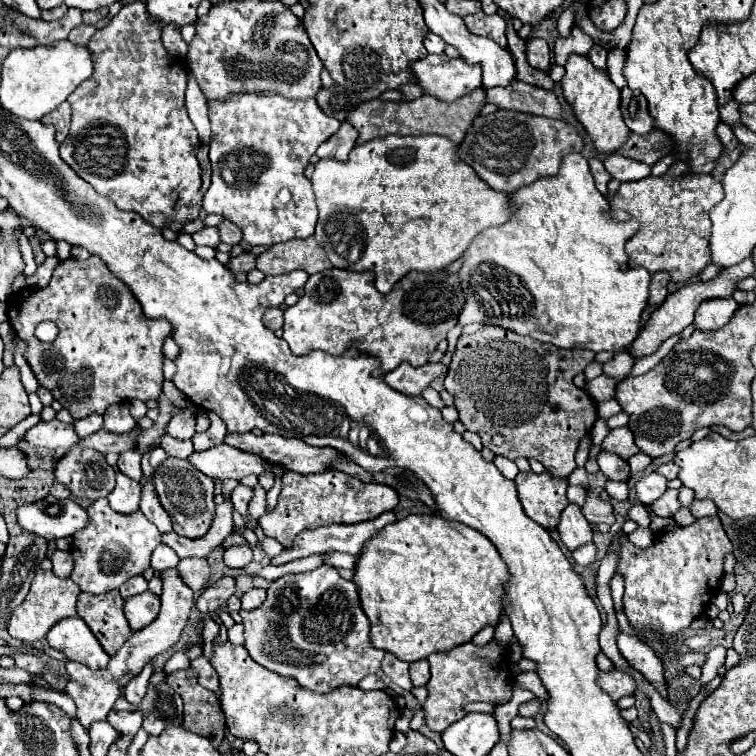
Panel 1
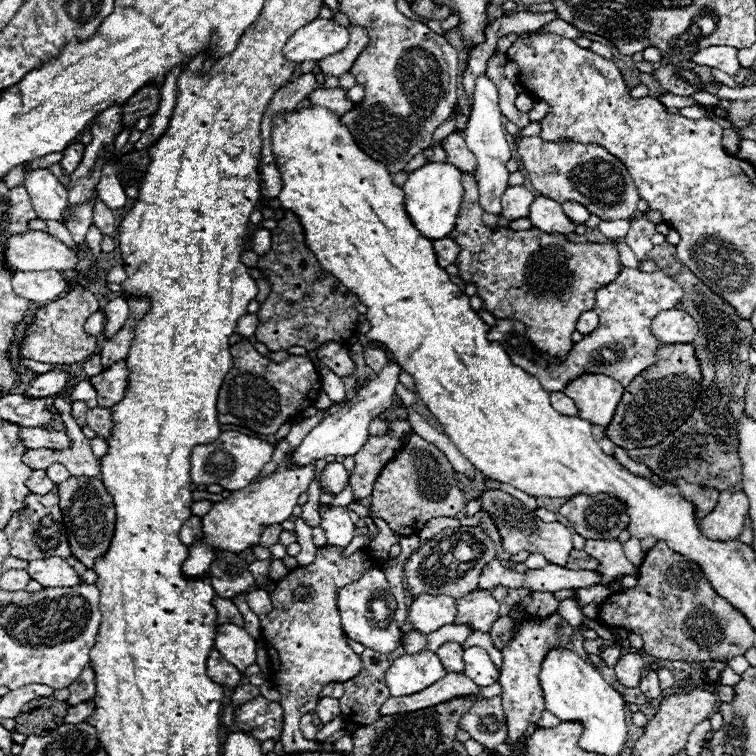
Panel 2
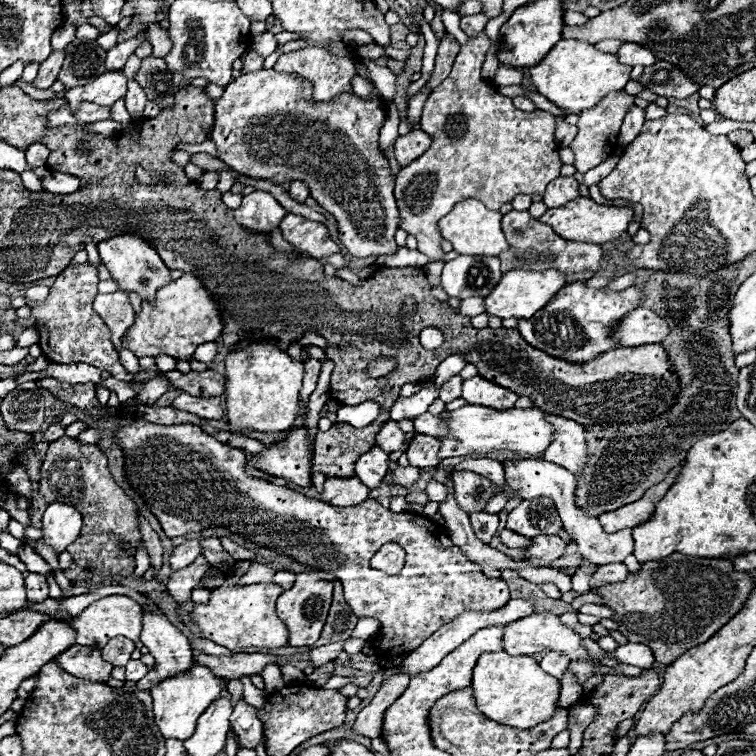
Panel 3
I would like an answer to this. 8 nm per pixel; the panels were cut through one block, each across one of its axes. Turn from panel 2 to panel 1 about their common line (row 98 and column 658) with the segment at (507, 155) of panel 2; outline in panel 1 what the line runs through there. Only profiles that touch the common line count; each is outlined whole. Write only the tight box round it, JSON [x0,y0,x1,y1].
[636,472,666,504]

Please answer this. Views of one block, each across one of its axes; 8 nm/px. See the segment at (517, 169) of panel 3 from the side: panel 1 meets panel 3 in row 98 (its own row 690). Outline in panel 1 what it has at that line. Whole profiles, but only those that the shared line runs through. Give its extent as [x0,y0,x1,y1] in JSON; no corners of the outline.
[424,640,512,734]

